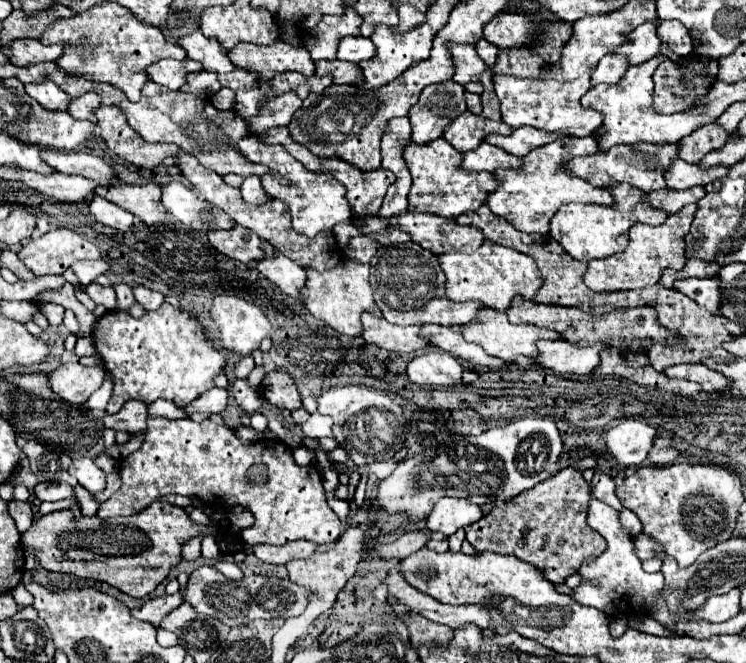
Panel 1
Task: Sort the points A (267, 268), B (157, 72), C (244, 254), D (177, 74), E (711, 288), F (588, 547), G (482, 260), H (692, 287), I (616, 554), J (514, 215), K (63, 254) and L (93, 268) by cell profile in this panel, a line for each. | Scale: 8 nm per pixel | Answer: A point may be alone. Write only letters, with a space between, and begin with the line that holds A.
A
B D
C
E H
F
G
I
J
K
L

